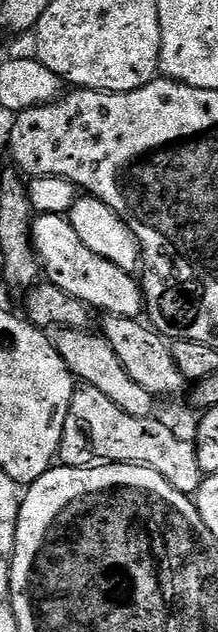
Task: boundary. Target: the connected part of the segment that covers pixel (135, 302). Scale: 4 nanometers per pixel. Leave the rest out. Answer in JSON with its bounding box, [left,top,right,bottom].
[31,213,144,319]

